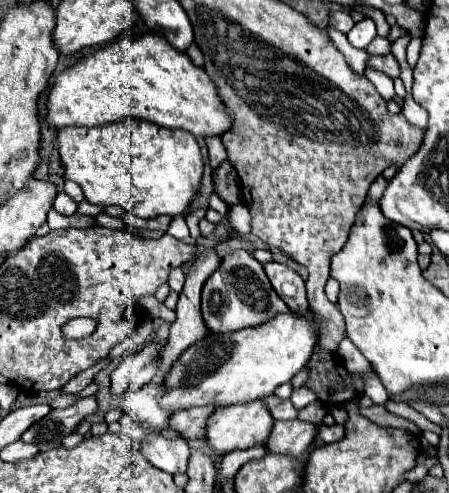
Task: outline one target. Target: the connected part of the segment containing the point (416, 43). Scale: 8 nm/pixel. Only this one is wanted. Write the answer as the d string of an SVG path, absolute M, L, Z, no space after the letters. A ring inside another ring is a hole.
M410 36L410 44L408 44L408 64L410 64L412 68L414 68L414 64L416 64L416 60L418 60L420 48L422 48L422 38Z

